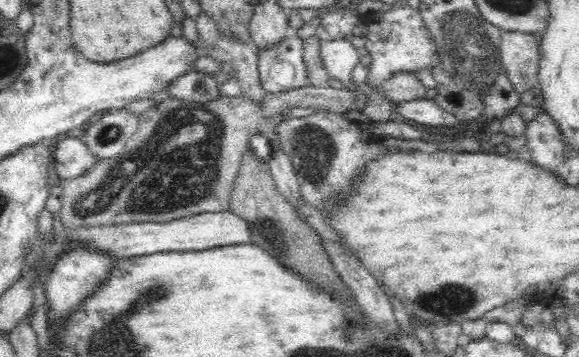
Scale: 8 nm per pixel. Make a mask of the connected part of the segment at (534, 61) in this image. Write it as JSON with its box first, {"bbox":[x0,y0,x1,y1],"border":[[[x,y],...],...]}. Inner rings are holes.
{"bbox":[498,31,538,93],"border":[[[503,31],[498,50],[501,66],[515,92],[524,93],[538,86],[538,36]]]}

